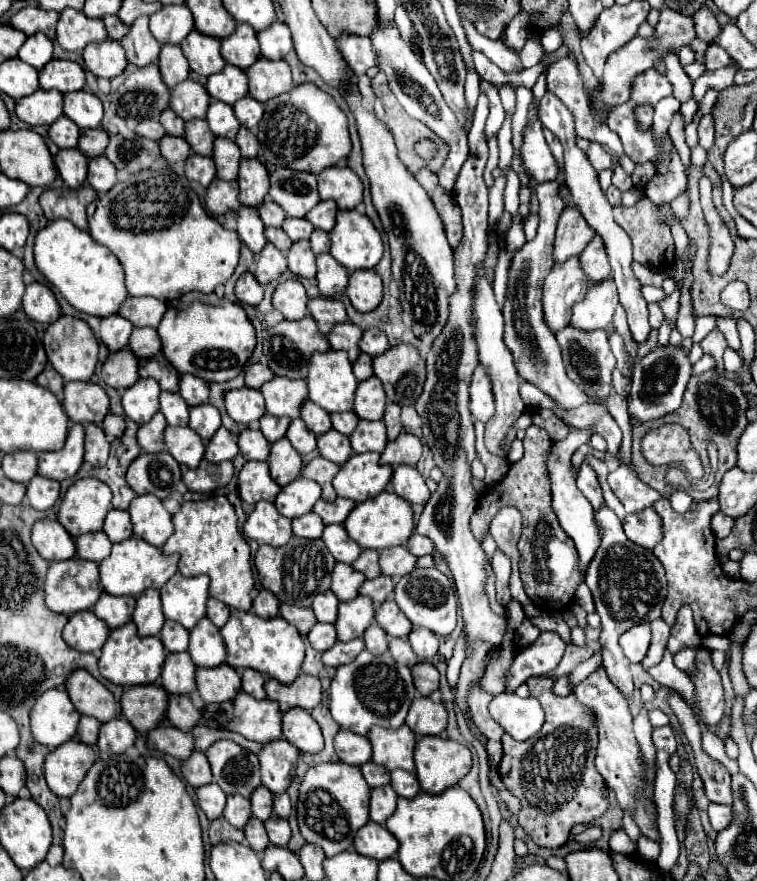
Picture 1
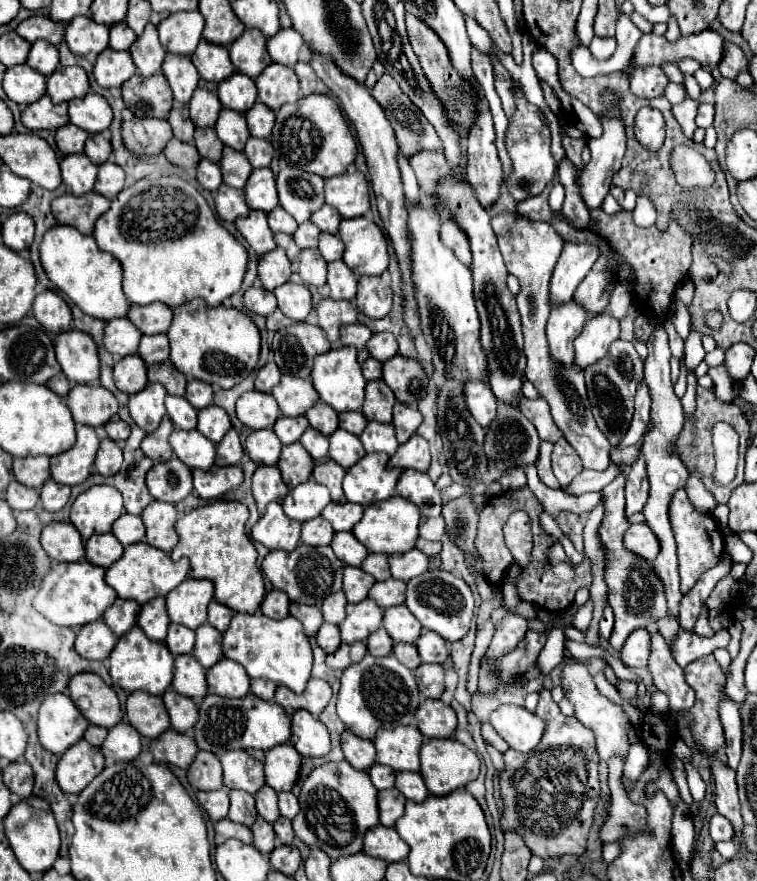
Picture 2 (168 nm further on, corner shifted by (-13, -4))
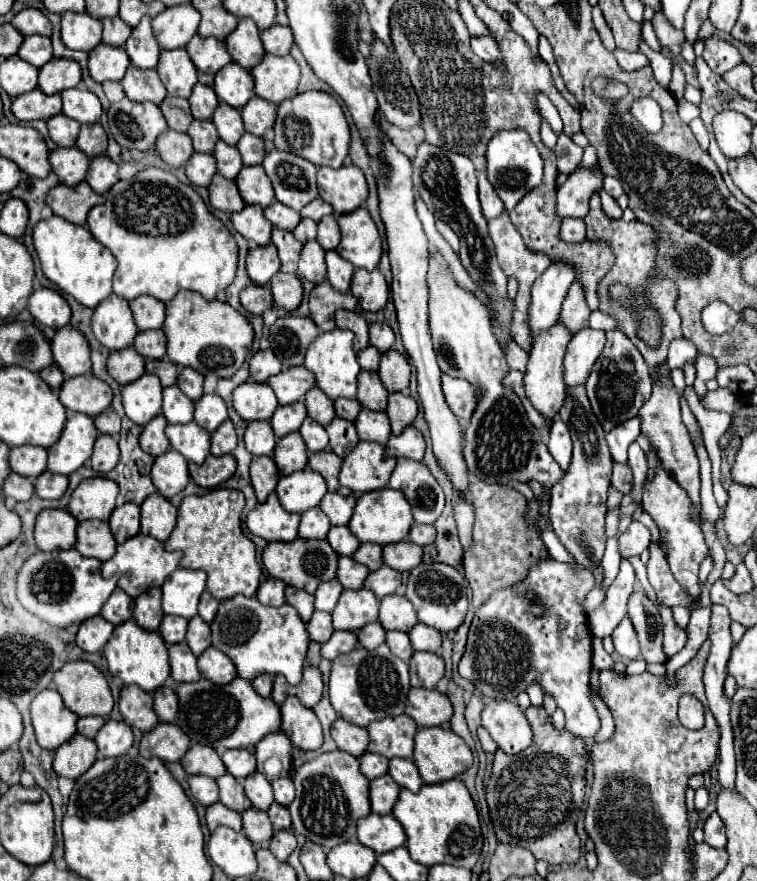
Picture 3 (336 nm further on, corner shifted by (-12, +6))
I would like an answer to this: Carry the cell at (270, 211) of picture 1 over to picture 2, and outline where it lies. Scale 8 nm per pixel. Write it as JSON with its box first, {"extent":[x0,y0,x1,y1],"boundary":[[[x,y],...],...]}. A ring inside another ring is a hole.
{"extent":[267,207,297,235],"boundary":[[[275,207],[269,215],[267,215],[267,219],[269,219],[269,227],[271,227],[271,231],[273,233],[287,233],[287,235],[293,235],[295,231],[297,231],[297,221],[287,213],[287,211],[283,211],[281,207]]]}

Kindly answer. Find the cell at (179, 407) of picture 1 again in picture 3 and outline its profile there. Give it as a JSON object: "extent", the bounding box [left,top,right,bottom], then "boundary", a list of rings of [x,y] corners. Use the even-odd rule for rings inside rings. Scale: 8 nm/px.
{"extent":[162,385,194,423],"boundary":[[[178,385],[166,387],[162,393],[164,393],[162,413],[164,413],[164,417],[168,419],[168,423],[186,423],[188,419],[192,419],[194,401],[190,401],[190,399],[178,389]]]}

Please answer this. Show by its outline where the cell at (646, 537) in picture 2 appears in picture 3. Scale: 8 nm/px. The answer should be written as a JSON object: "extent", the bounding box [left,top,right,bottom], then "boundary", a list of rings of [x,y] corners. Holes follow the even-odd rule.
{"extent":[620,521,650,557],"boundary":[[[632,521],[630,527],[620,535],[620,555],[622,557],[632,557],[632,555],[640,555],[642,551],[646,551],[650,547],[650,531],[648,527],[644,527],[638,521]]]}

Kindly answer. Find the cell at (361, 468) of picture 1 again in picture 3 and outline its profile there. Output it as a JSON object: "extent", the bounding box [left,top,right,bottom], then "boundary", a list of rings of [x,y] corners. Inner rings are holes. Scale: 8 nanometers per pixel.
{"extent":[340,441,396,495],"boundary":[[[360,441],[354,451],[344,457],[340,471],[340,485],[362,495],[366,491],[384,489],[396,467],[394,457],[386,457],[382,445],[372,441]]]}

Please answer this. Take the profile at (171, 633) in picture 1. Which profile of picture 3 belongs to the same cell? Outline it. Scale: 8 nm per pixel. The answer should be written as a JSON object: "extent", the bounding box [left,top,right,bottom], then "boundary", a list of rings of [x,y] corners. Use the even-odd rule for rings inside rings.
{"extent":[160,615,188,645],"boundary":[[[164,615],[160,623],[160,635],[168,645],[182,643],[186,637],[186,629],[188,629],[188,619],[180,616]]]}

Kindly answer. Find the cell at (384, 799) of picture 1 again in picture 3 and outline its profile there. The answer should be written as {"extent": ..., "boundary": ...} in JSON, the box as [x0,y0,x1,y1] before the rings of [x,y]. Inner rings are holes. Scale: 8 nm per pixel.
{"extent":[370,775,400,815],"boundary":[[[390,775],[370,781],[370,803],[374,813],[382,809],[386,815],[392,813],[392,807],[396,805],[398,797],[400,797],[400,785],[396,785]]]}

